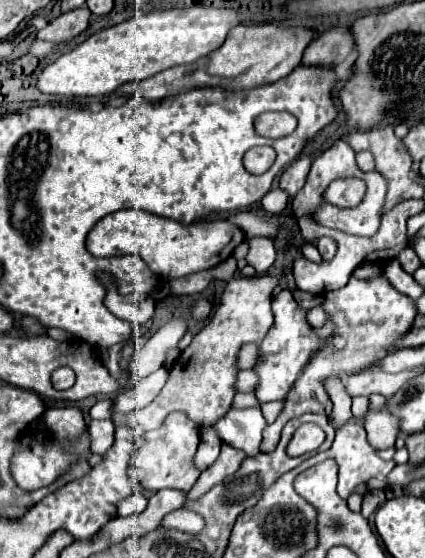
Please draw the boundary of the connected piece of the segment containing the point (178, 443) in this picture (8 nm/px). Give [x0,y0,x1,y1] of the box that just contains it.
[133,414,200,494]

